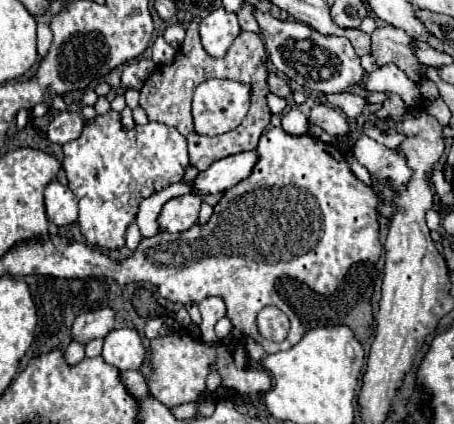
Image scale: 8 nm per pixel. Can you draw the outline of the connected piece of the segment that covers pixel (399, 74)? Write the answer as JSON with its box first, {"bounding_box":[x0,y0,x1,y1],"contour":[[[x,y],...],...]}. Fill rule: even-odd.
{"bounding_box":[358,66,418,106],"contour":[[[382,66],[378,70],[374,70],[372,74],[366,74],[366,78],[362,78],[362,82],[358,82],[358,88],[370,92],[370,90],[376,90],[376,92],[396,92],[404,98],[404,102],[408,106],[414,106],[418,104],[418,90],[414,90],[414,82],[406,78],[406,74],[396,68],[396,66]]]}

